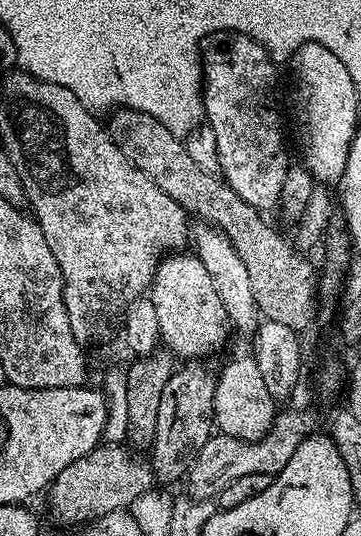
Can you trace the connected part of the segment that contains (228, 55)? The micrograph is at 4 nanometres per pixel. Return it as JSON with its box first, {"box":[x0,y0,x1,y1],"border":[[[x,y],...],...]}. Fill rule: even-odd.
{"box":[200,33,288,213],"border":[[[237,33],[208,36],[200,54],[202,110],[205,122],[216,135],[221,178],[240,197],[244,197],[248,205],[263,213],[273,212],[278,205],[288,166],[282,119],[274,104],[274,90],[278,87],[275,60],[261,43]]]}

